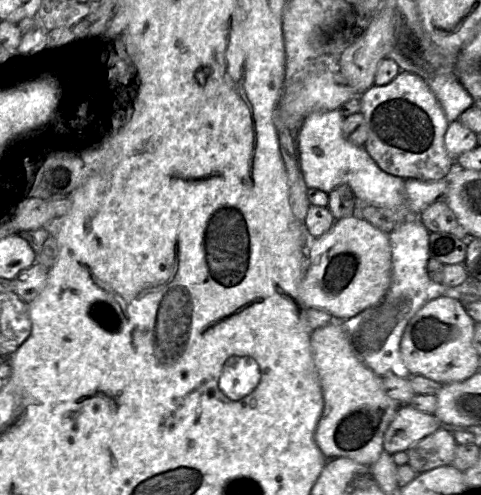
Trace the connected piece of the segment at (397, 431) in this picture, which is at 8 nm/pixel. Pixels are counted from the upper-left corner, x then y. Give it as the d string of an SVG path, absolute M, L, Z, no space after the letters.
M401 405L385 432L383 449L390 455L405 452L441 427L441 422L434 414L418 411L410 405Z

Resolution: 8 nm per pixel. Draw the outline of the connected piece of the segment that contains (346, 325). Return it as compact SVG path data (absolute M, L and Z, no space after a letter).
M420 215L417 220L402 223L388 235L392 254L389 290L378 304L341 323L355 354L375 374L382 378L388 375L408 378L414 374L404 364L400 352L400 342L407 323L430 300L439 297L458 299L461 285L449 287L430 279L427 272L430 232L420 221Z

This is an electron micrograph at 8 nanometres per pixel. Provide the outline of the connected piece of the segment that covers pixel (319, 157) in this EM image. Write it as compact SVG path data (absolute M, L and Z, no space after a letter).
M338 110L316 111L304 120L297 134L300 167L307 188L316 188L329 194L336 187L348 185L358 204L396 212L411 212L407 207L405 179L382 171L367 153L364 146L351 144L343 135L344 117Z

